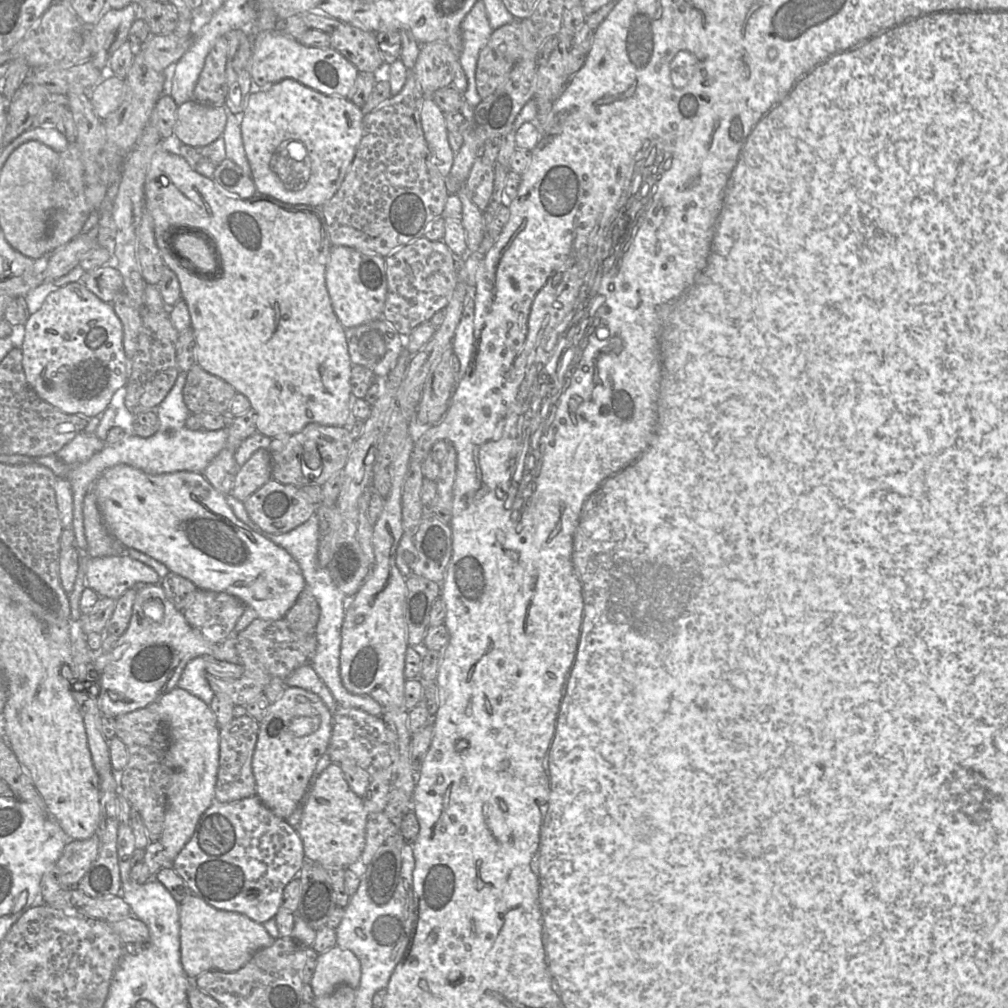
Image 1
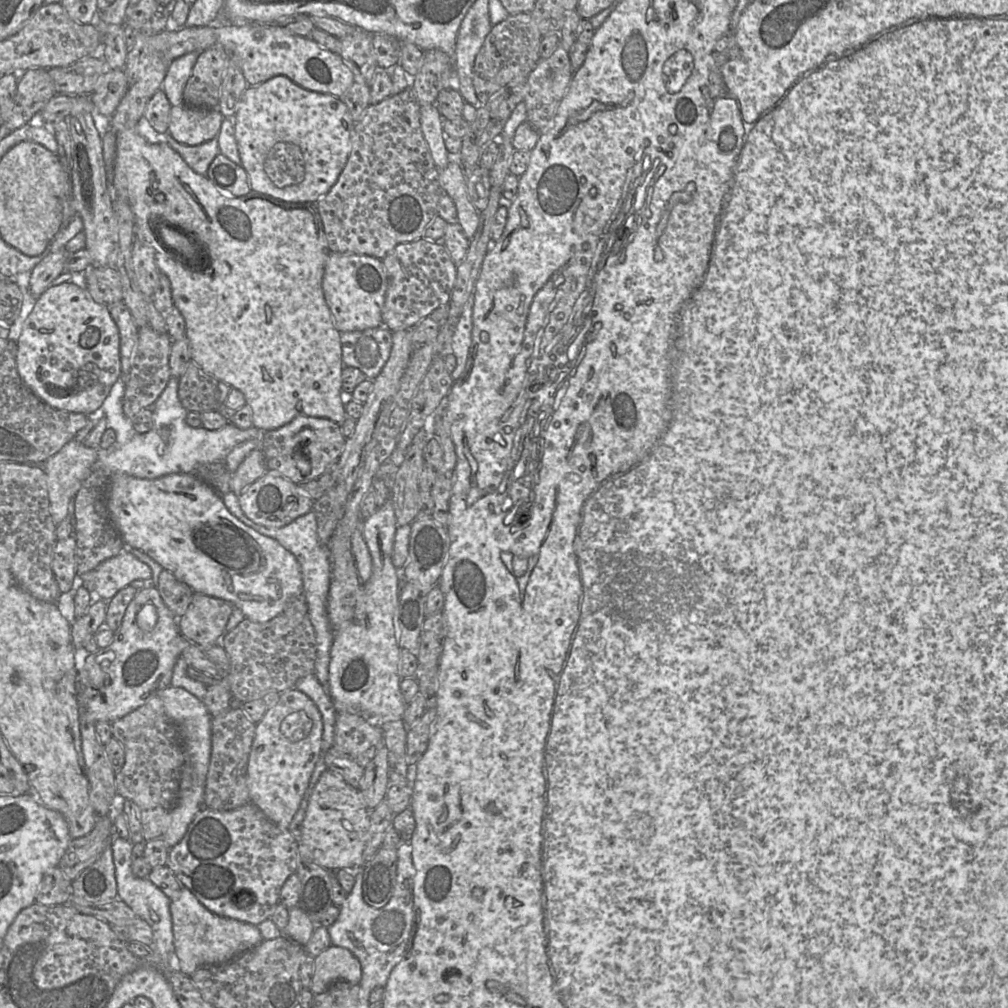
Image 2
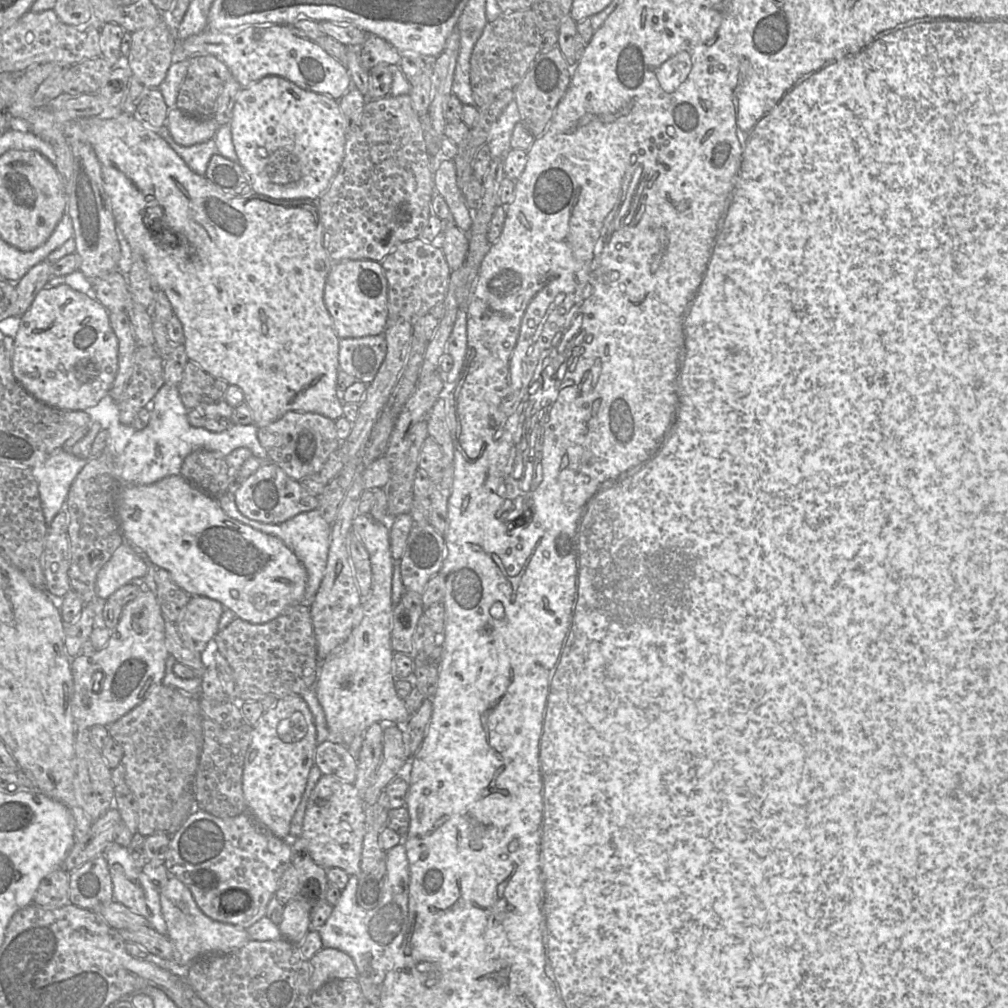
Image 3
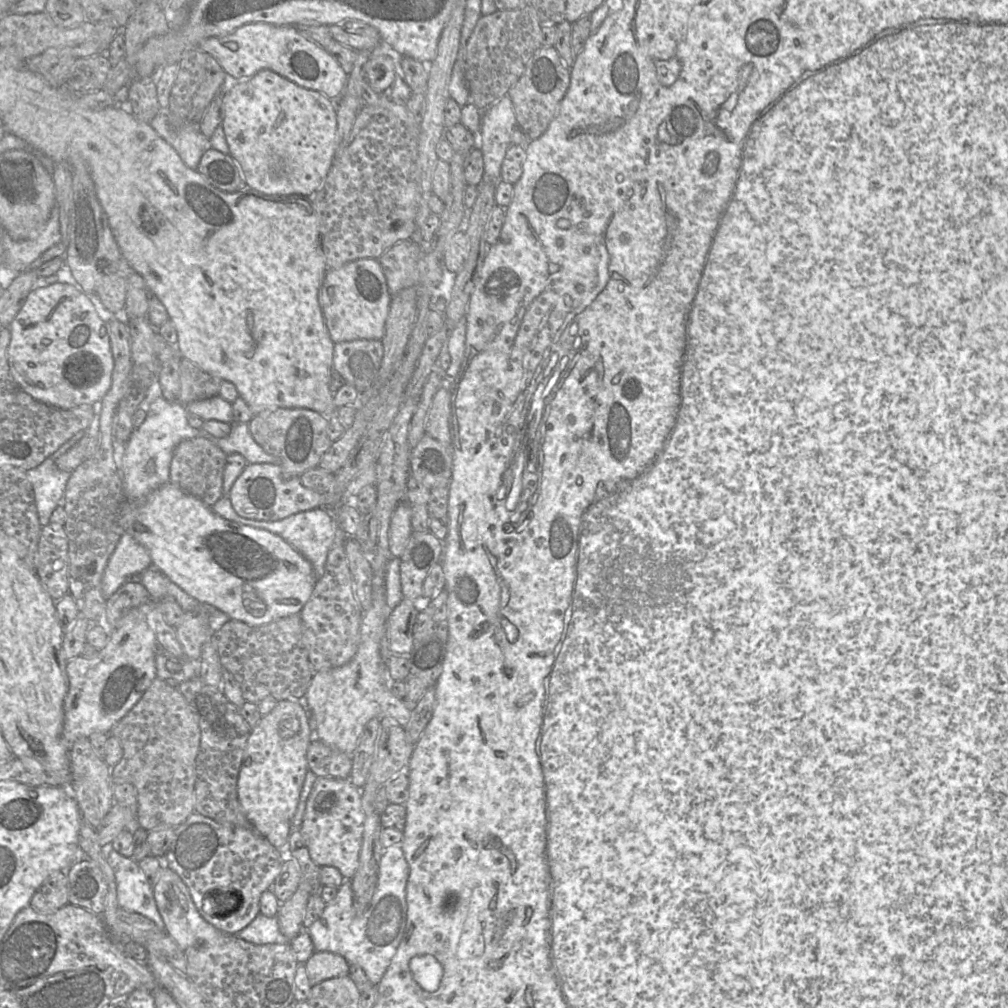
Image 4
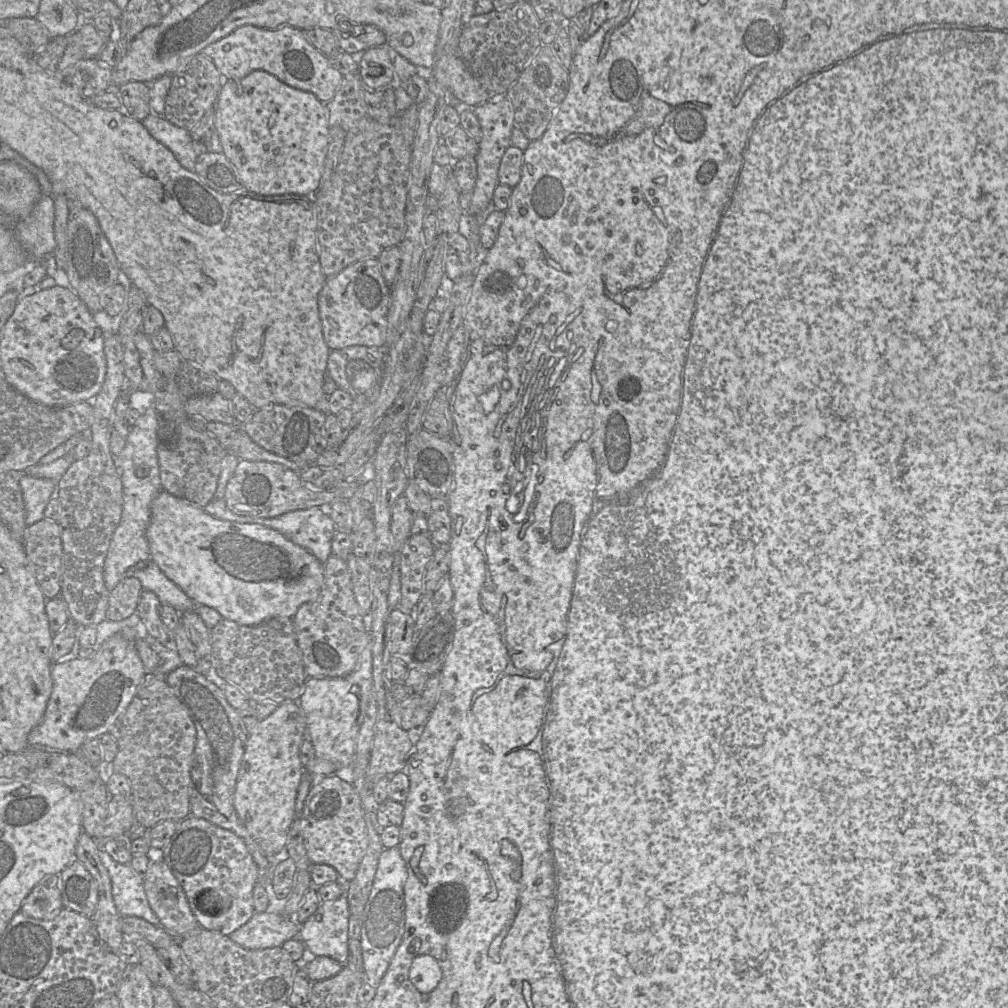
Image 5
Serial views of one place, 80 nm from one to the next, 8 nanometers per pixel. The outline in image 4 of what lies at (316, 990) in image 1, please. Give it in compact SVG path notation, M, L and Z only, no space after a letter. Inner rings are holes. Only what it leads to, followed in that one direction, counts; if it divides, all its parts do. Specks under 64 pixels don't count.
M315 951L305 966L312 987L330 978L349 975L350 971L350 966L343 956L327 951Z

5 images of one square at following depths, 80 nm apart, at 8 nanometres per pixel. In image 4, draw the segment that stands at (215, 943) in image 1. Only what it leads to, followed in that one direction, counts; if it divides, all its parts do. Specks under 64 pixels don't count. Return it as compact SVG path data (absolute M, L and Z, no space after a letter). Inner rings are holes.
M163 865L151 879L154 899L158 911L165 923L165 932L175 940L181 950L195 946L199 943L219 938L225 933L209 924L198 912L189 889L182 879L166 865Z

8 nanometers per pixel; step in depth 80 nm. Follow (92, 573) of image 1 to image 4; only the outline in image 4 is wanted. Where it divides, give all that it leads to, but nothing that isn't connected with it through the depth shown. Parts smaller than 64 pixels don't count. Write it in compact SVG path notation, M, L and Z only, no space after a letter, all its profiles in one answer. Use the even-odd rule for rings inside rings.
M124 531L103 573L101 587L104 597L108 599L130 576L142 573L151 564L147 549Z

